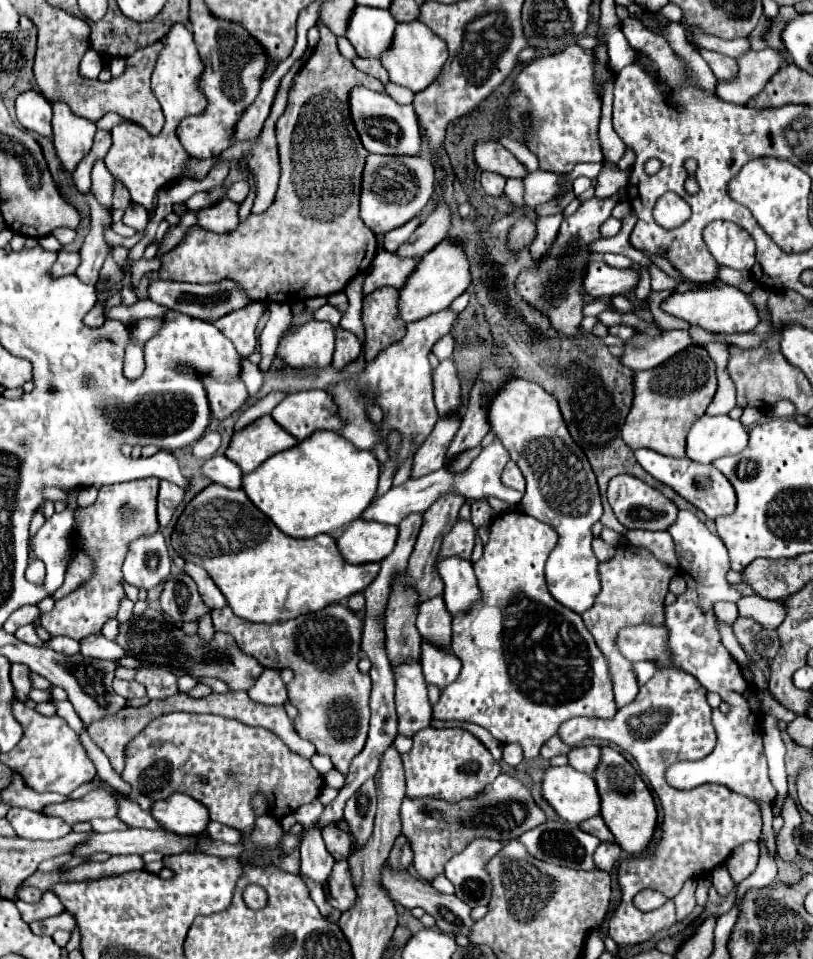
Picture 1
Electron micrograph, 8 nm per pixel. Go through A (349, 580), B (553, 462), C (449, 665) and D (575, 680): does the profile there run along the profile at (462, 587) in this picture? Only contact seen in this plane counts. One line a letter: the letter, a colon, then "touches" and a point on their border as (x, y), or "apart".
A: apart
B: apart
C: apart
D: touches (478, 589)

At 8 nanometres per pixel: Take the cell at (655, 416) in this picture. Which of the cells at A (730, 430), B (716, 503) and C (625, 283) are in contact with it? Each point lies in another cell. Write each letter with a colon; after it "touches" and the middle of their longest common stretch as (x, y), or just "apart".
A: touches (689, 431)
B: touches (659, 452)
C: apart

